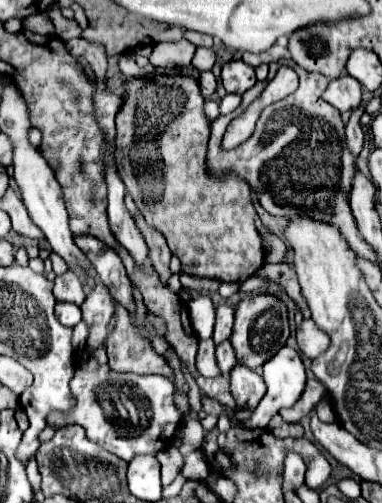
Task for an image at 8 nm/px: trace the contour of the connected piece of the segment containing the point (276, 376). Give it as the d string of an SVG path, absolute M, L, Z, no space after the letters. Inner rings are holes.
M284 345L270 361L266 361L262 369L268 391L254 409L252 417L242 421L242 427L246 429L264 429L272 415L276 415L282 407L292 407L298 401L306 385L302 357L292 347Z

